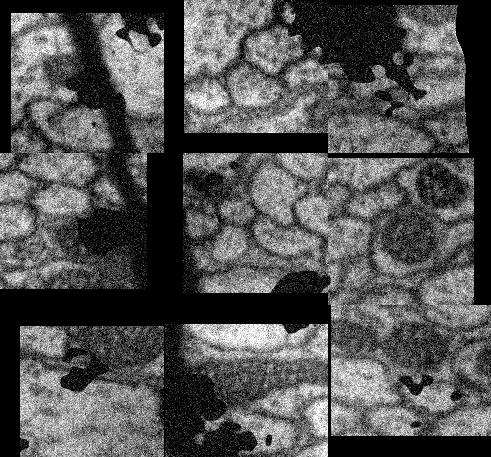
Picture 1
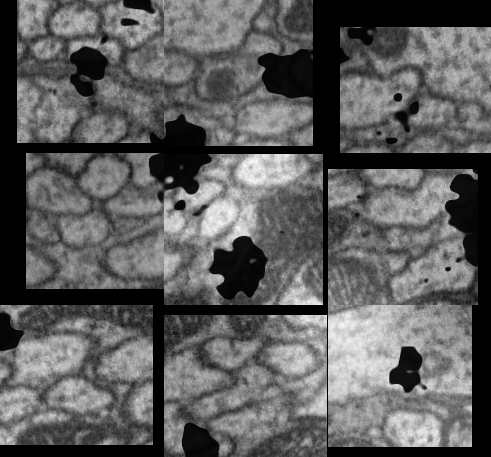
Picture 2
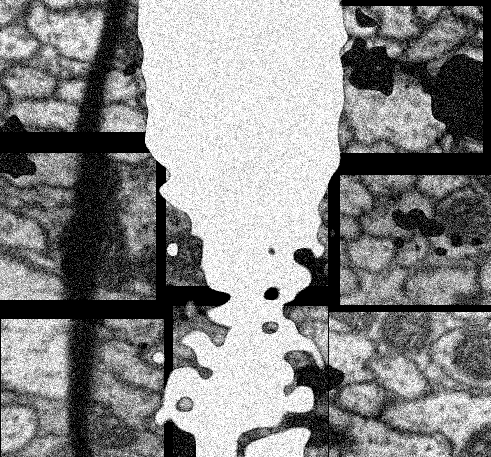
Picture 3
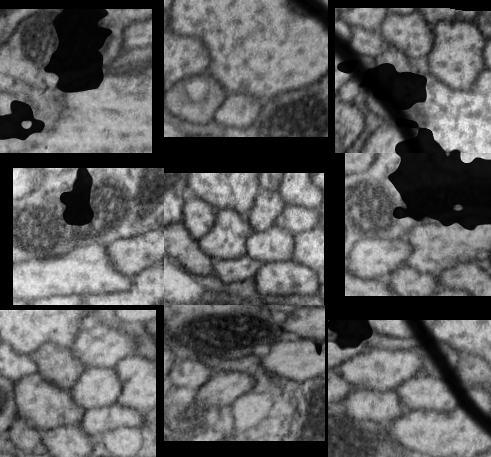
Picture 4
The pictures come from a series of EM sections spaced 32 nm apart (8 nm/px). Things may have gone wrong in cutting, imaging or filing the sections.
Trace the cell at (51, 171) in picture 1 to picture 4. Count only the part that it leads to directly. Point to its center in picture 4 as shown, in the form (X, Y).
(377, 370)

